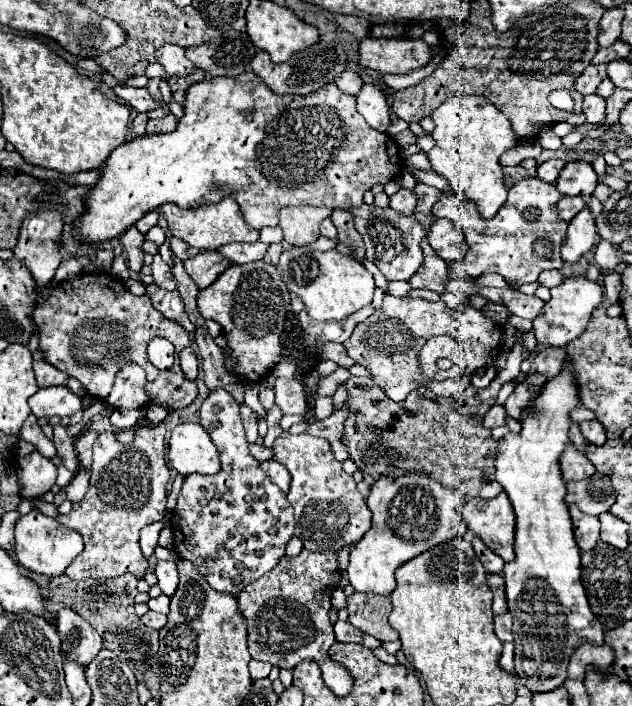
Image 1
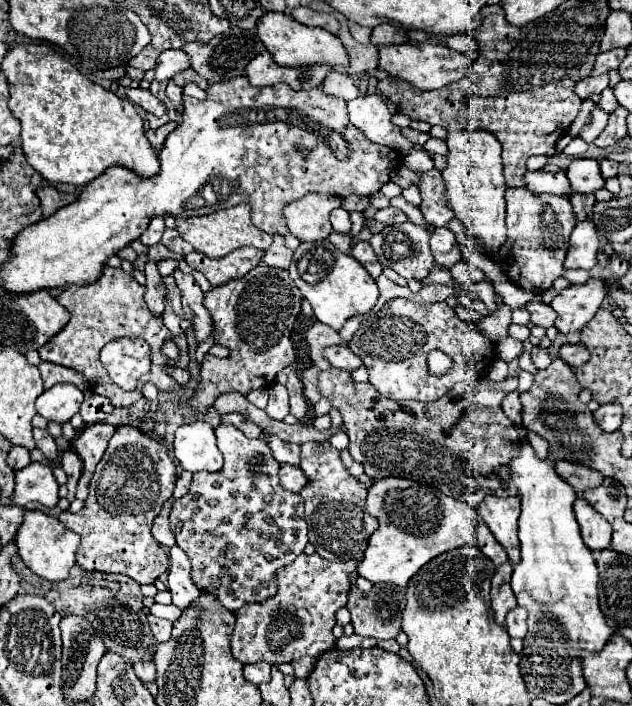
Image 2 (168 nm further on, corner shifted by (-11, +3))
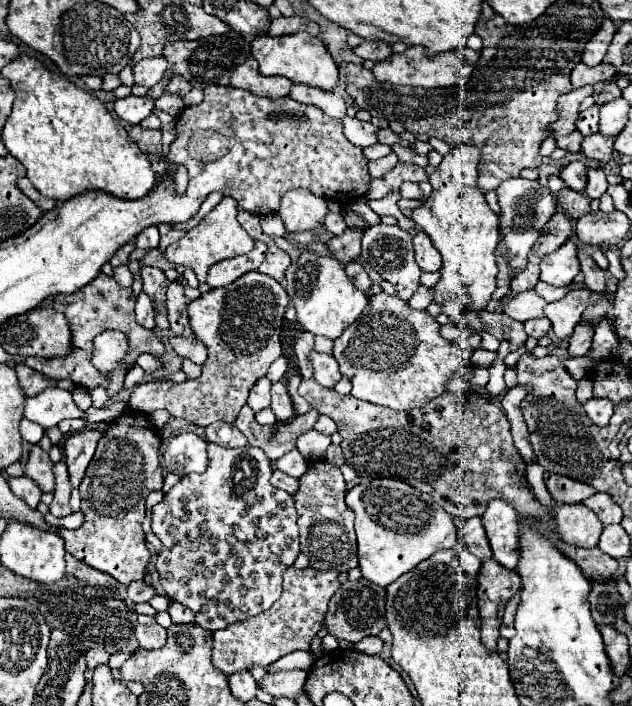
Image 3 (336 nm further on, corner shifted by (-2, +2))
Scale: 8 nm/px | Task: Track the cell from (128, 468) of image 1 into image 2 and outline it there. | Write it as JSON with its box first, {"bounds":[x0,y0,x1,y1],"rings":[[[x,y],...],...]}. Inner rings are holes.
{"bounds":[59,425,175,583],"rings":[[[133,425],[117,427],[93,473],[85,509],[59,515],[59,521],[81,537],[77,563],[89,571],[123,573],[137,583],[155,583],[167,571],[169,559],[151,535],[151,525],[163,503],[173,495],[175,481],[175,463],[163,443],[147,437]]]}

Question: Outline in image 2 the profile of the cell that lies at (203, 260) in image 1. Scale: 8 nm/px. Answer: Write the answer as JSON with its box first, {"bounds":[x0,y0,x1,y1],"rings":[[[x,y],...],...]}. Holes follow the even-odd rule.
{"bounds":[185,249,263,287],"rings":[[[237,249],[235,253],[231,253],[231,257],[221,259],[209,259],[203,257],[203,253],[193,251],[185,255],[185,261],[191,269],[201,271],[213,287],[219,287],[225,285],[227,281],[245,277],[251,269],[255,269],[261,263],[261,257],[263,251],[257,249]]]}

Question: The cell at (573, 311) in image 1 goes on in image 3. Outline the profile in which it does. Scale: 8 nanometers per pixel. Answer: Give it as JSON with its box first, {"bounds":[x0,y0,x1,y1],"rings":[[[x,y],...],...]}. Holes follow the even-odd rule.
{"bounds":[544,288,590,338],"rings":[[[576,288],[568,292],[562,300],[550,302],[544,308],[546,318],[552,322],[552,330],[558,338],[570,338],[576,324],[582,318],[582,312],[590,306],[590,290]]]}

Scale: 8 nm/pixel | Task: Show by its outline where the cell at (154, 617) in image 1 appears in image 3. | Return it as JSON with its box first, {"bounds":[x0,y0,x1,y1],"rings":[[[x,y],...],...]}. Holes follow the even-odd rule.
{"bounds":[136,624,166,650],"rings":[[[138,624],[136,626],[136,638],[140,642],[140,648],[156,650],[156,648],[162,648],[166,644],[166,628],[162,628],[158,624],[152,624],[152,626]]]}

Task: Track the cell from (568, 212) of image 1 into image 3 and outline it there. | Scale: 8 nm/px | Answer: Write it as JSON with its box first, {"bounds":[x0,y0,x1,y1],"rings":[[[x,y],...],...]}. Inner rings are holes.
{"bounds":[556,188,590,220],"rings":[[[564,188],[558,192],[556,198],[558,198],[558,204],[562,206],[562,210],[572,220],[578,220],[590,212],[590,198],[586,198],[586,194],[582,194],[582,192],[574,192],[570,188]]]}

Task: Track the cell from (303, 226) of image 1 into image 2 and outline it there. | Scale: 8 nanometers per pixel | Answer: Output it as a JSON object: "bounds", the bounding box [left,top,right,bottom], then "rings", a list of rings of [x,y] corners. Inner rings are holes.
{"bounds":[283,193,341,241],"rings":[[[307,193],[299,201],[289,203],[283,213],[289,231],[299,241],[321,241],[333,231],[329,213],[335,207],[341,207],[339,197],[331,197],[325,193]]]}

